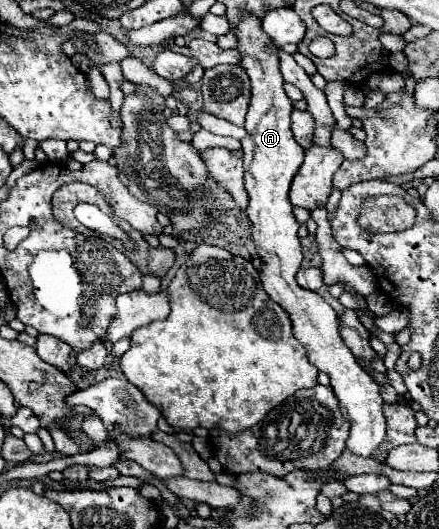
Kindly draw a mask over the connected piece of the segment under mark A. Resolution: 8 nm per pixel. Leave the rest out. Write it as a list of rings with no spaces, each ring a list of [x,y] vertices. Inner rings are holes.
[[[244,16],[236,28],[236,36],[238,50],[242,54],[240,64],[246,68],[252,84],[252,100],[244,124],[248,136],[246,140],[242,140],[242,150],[246,162],[244,184],[250,196],[246,212],[252,220],[252,238],[258,248],[258,256],[264,262],[260,278],[266,286],[268,296],[282,304],[282,308],[290,314],[292,330],[308,348],[310,362],[320,372],[330,376],[330,386],[338,396],[340,412],[350,422],[350,438],[346,440],[348,452],[372,458],[378,452],[380,444],[386,440],[386,416],[382,410],[384,400],[380,396],[380,386],[372,380],[368,372],[358,366],[350,348],[344,344],[340,336],[340,320],[334,308],[316,292],[300,288],[294,278],[302,264],[302,246],[298,238],[300,224],[292,214],[288,190],[292,184],[292,176],[298,172],[304,160],[304,148],[294,140],[290,128],[292,102],[282,88],[284,80],[278,72],[278,60],[274,60],[276,46],[262,32],[262,26],[256,16]]]

